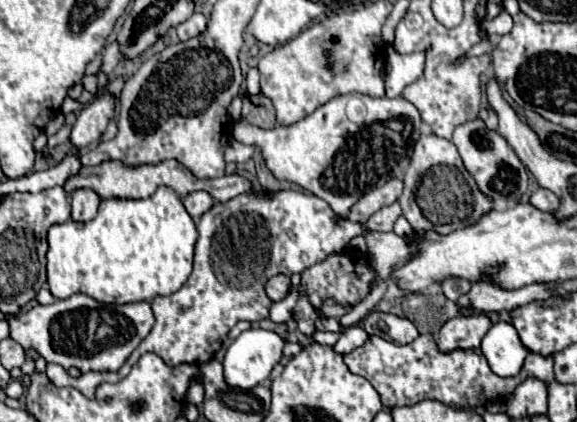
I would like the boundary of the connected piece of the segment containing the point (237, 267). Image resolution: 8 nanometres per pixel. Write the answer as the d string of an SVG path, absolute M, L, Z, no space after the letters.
M247 191L227 203L215 203L197 223L199 239L195 245L193 273L179 291L151 301L155 325L125 365L119 371L89 371L79 379L73 379L61 365L47 363L47 377L57 387L75 387L93 399L99 383L121 381L143 353L155 353L173 367L181 363L201 365L213 357L219 341L225 339L237 321L253 323L269 315L271 301L263 287L269 277L279 273L301 273L301 269L323 261L329 253L343 251L353 237L365 235L365 231L391 231L399 215L401 207L399 203L393 203L371 215L367 223L353 223L335 215L327 201L299 191Z

